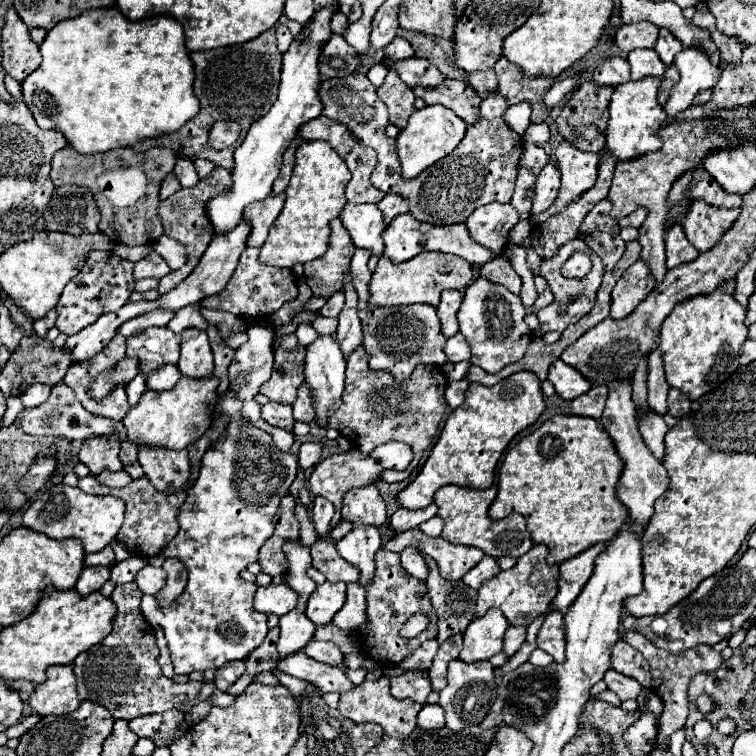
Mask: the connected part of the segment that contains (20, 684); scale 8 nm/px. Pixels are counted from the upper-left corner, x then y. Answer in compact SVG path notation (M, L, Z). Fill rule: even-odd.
M16 680L12 686L14 686L14 690L20 694L20 698L22 698L24 702L30 698L30 694L32 694L34 688L36 688L36 684L34 684L34 682L28 682L28 680Z

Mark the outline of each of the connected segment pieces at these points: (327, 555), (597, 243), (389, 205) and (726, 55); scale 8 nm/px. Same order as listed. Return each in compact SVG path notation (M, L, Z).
M318 540L314 548L310 548L314 560L314 568L318 568L330 582L356 582L358 580L358 568L354 568L350 562L342 560L338 556L334 542L330 540Z
M610 200L598 202L580 226L580 238L590 248L594 248L594 252L602 258L602 264L608 272L616 266L626 248L624 240L620 238L618 222L610 218L610 208Z
M386 194L386 196L378 202L378 208L382 210L386 224L390 224L396 216L408 212L408 200L402 198L402 196L398 196L398 194Z
M716 28L710 30L718 50L720 50L720 56L722 56L722 68L726 66L732 66L732 64L738 64L740 62L740 56L742 56L742 44L736 40L736 38L730 38L722 32L718 32Z

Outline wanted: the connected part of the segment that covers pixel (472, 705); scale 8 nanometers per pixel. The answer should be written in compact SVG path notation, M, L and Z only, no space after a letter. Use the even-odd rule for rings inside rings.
M454 660L448 666L448 686L440 692L440 706L446 710L446 726L454 732L460 732L462 726L470 726L470 720L480 724L486 712L498 698L498 686L494 676L494 666L490 662L472 662L466 664L462 660Z

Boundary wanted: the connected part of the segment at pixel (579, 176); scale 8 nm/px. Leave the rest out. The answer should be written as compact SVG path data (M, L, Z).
M562 142L558 146L556 162L562 172L560 194L546 212L530 218L530 222L534 226L544 224L546 220L558 216L566 206L570 206L574 200L578 200L582 196L582 192L590 190L598 178L598 154L582 152L568 142Z

